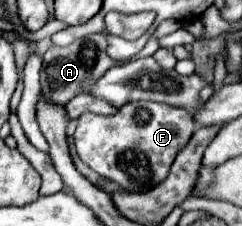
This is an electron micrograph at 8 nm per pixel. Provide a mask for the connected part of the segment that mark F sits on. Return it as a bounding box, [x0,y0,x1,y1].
[74,100,196,192]

